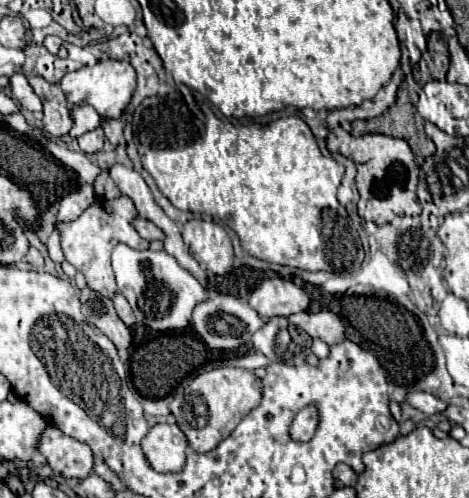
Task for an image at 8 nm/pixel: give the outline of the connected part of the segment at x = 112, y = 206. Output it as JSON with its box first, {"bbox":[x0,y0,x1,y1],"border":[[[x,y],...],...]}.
{"bbox":[55,196,149,298],"border":[[[119,196],[115,200],[101,200],[97,198],[77,220],[73,222],[55,222],[55,228],[59,230],[61,236],[61,246],[63,246],[63,254],[65,260],[69,264],[73,264],[85,278],[87,278],[87,286],[93,288],[95,292],[113,298],[113,294],[117,294],[117,284],[115,284],[115,276],[111,270],[111,250],[123,242],[135,250],[145,250],[149,248],[149,242],[143,240],[137,230],[133,228],[133,218],[139,218],[133,200],[129,196]]]}

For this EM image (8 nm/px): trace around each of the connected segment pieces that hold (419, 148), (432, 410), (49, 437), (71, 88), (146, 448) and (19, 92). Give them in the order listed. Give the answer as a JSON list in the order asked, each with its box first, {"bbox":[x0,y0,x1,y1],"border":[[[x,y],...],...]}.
[{"bbox":[367,82,436,156],"border":[[[405,82],[399,86],[397,102],[379,118],[367,120],[369,132],[403,138],[409,142],[414,154],[430,156],[436,151],[436,147],[433,141],[426,136],[424,125],[425,120],[417,114],[411,100],[409,100]]]},{"bbox":[405,392,447,414],"border":[[[409,392],[405,396],[405,402],[425,414],[437,414],[437,412],[445,410],[445,406],[447,406],[443,400],[435,398],[433,394],[427,394],[427,392]]]},{"bbox":[37,424,93,480],"border":[[[49,424],[37,442],[39,454],[45,456],[47,464],[55,474],[67,480],[83,480],[93,470],[93,454],[87,444],[65,436],[57,426]]]},{"bbox":[59,60,135,118],"border":[[[101,60],[95,66],[83,66],[75,72],[69,72],[61,78],[59,82],[61,90],[67,96],[67,102],[79,104],[79,102],[87,102],[91,104],[101,118],[121,118],[123,110],[127,108],[127,104],[133,98],[133,90],[135,90],[135,70],[129,62],[123,60]]]},{"bbox":[141,424,187,472],"border":[[[155,424],[141,440],[141,448],[157,472],[179,472],[185,466],[187,438],[177,424]]]},{"bbox":[11,72,43,110],"border":[[[17,72],[17,74],[13,74],[11,76],[11,92],[13,92],[13,98],[23,106],[23,108],[27,108],[27,110],[43,110],[43,106],[41,106],[41,100],[39,100],[39,96],[33,92],[33,88],[31,88],[31,84],[27,82],[27,76],[25,74],[21,74],[21,72]]]}]

